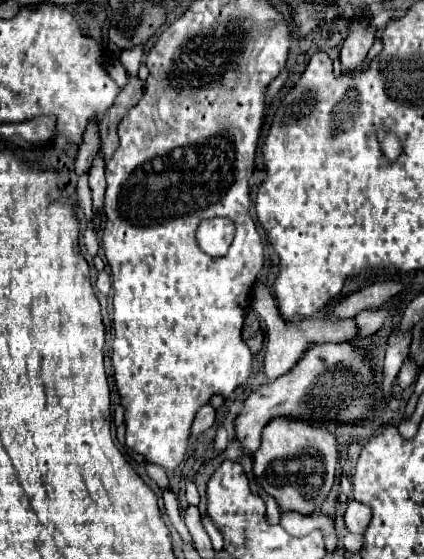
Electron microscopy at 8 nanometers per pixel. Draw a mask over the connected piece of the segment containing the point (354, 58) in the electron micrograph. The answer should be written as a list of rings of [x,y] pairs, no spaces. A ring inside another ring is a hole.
[[[368,19],[352,23],[350,33],[348,33],[346,41],[342,43],[342,51],[340,51],[342,67],[346,71],[358,69],[364,63],[372,43],[374,43],[374,31],[368,27]]]

